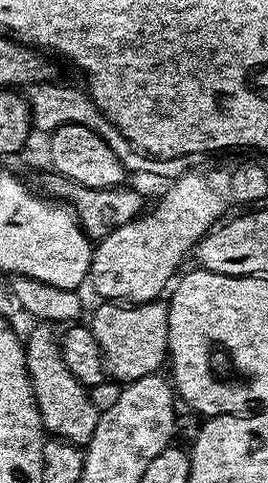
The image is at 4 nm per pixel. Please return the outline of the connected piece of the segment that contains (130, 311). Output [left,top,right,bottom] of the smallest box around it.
[90,302,169,385]

